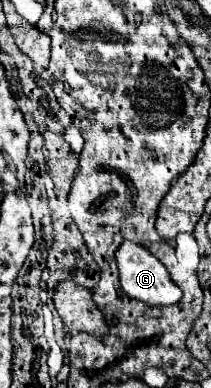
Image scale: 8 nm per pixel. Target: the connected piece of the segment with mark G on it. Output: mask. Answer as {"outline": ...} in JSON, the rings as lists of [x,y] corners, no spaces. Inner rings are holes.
{"outline":[[[124,240],[122,246],[116,250],[116,262],[120,268],[120,286],[130,298],[140,300],[148,306],[172,306],[182,298],[182,290],[172,282],[164,264],[142,244]]]}

